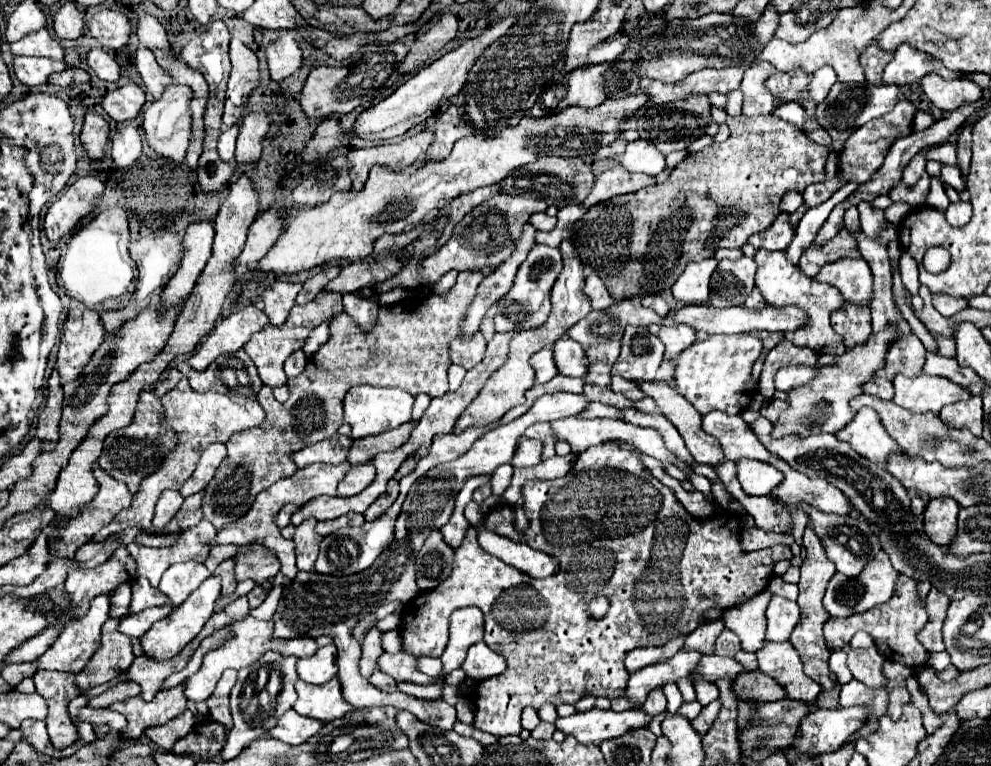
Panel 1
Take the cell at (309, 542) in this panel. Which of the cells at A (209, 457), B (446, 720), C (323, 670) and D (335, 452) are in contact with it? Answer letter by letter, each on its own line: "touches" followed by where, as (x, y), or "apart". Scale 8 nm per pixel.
A: apart
B: touches (305, 570)
C: apart
D: apart

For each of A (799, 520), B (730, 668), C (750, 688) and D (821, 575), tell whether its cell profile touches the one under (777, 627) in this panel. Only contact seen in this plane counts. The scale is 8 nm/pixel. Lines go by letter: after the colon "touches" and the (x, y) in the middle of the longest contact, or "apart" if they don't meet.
A: apart
B: apart
C: apart
D: touches (798, 621)

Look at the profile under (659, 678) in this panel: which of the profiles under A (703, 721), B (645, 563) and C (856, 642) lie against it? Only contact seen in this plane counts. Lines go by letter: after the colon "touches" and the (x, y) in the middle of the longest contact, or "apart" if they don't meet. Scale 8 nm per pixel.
A: apart
B: touches (626, 684)
C: apart

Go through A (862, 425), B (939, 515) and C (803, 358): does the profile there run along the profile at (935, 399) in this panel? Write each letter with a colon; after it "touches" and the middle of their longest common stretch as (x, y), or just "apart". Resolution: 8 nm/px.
A: apart
B: apart
C: apart

